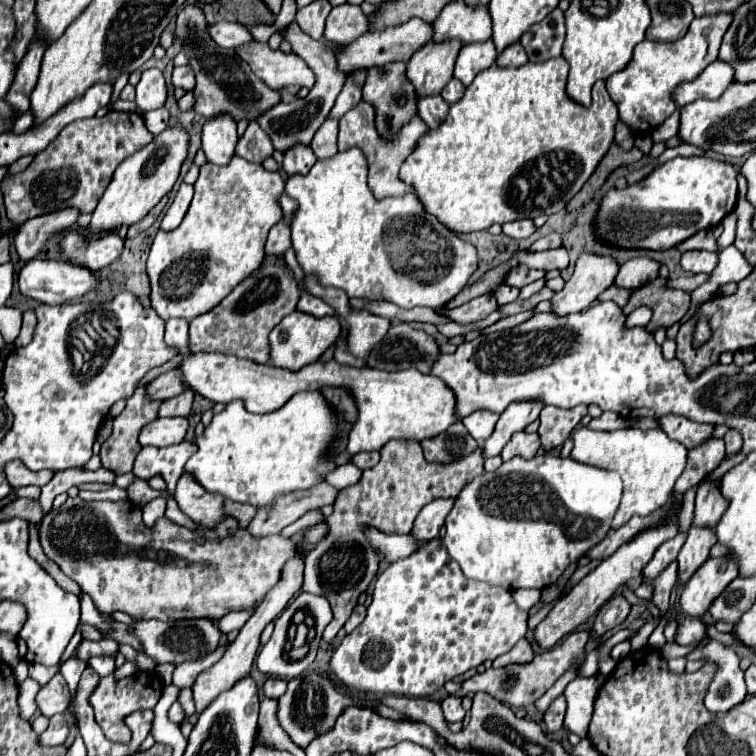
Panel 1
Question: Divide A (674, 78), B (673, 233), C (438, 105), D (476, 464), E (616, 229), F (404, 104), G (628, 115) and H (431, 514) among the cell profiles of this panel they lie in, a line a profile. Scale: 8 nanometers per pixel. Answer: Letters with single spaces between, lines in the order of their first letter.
A G
B E
C
D
F
H

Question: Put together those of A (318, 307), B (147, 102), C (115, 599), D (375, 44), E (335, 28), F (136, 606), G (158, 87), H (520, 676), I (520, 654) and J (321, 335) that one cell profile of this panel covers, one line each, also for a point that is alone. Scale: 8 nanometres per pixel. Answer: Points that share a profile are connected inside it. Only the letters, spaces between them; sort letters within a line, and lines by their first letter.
A
B G
C F
D
E
H
I
J

